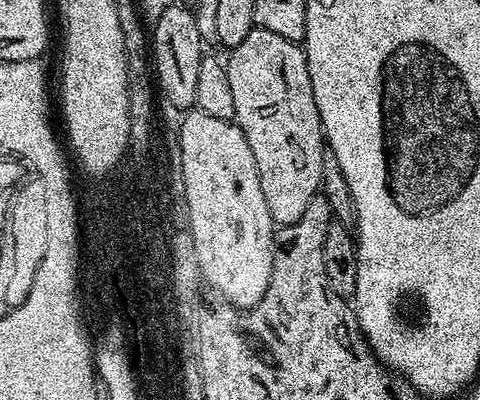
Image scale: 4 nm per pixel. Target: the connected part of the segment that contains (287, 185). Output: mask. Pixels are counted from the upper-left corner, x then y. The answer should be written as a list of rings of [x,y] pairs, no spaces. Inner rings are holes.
[[[254,27],[239,47],[228,50],[225,70],[231,83],[231,96],[235,99],[235,124],[243,131],[247,147],[251,147],[251,155],[255,155],[259,187],[263,187],[267,211],[278,226],[295,223],[303,211],[307,211],[313,198],[318,196],[320,189],[317,188],[325,173],[325,157],[327,161],[327,142],[323,136],[321,116],[315,107],[305,50],[298,42],[275,35],[275,31]]]

